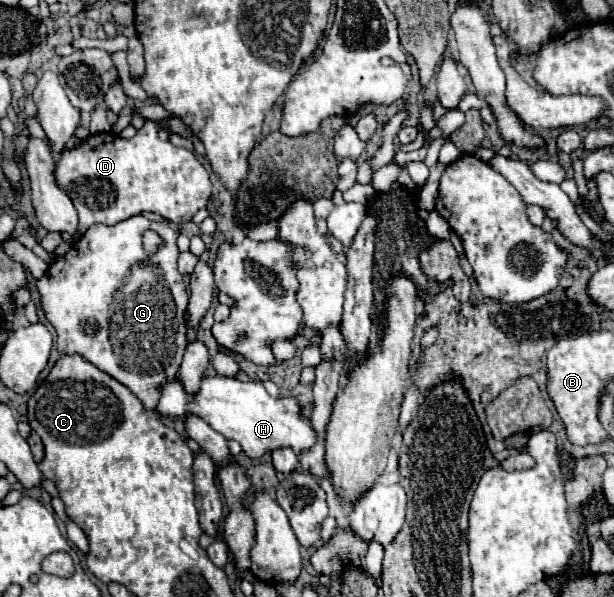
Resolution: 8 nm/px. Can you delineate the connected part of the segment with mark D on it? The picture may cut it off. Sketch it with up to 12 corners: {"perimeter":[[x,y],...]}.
{"perimeter":[[146,119],[57,160],[79,232],[145,210],[173,224],[205,208],[195,152]]}

